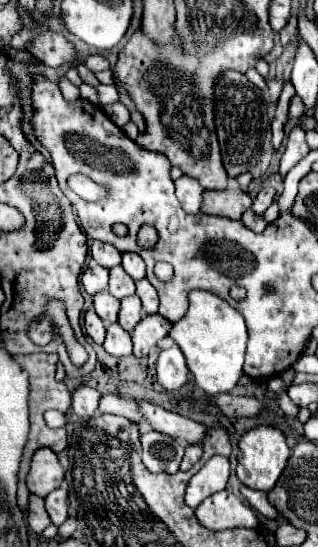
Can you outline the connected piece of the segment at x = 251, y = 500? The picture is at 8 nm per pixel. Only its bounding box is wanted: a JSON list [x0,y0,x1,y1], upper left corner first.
[240,484,280,520]

